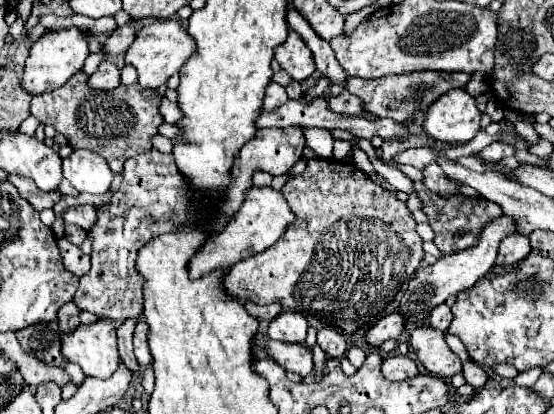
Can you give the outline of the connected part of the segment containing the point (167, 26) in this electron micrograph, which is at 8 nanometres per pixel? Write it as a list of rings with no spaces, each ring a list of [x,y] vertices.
[[[178,18],[154,20],[140,30],[136,42],[132,42],[132,46],[128,48],[126,64],[132,64],[138,70],[138,82],[142,88],[154,90],[160,84],[166,84],[168,78],[186,64],[186,60],[194,52],[194,46],[194,38],[188,34],[188,30],[180,24]]]

